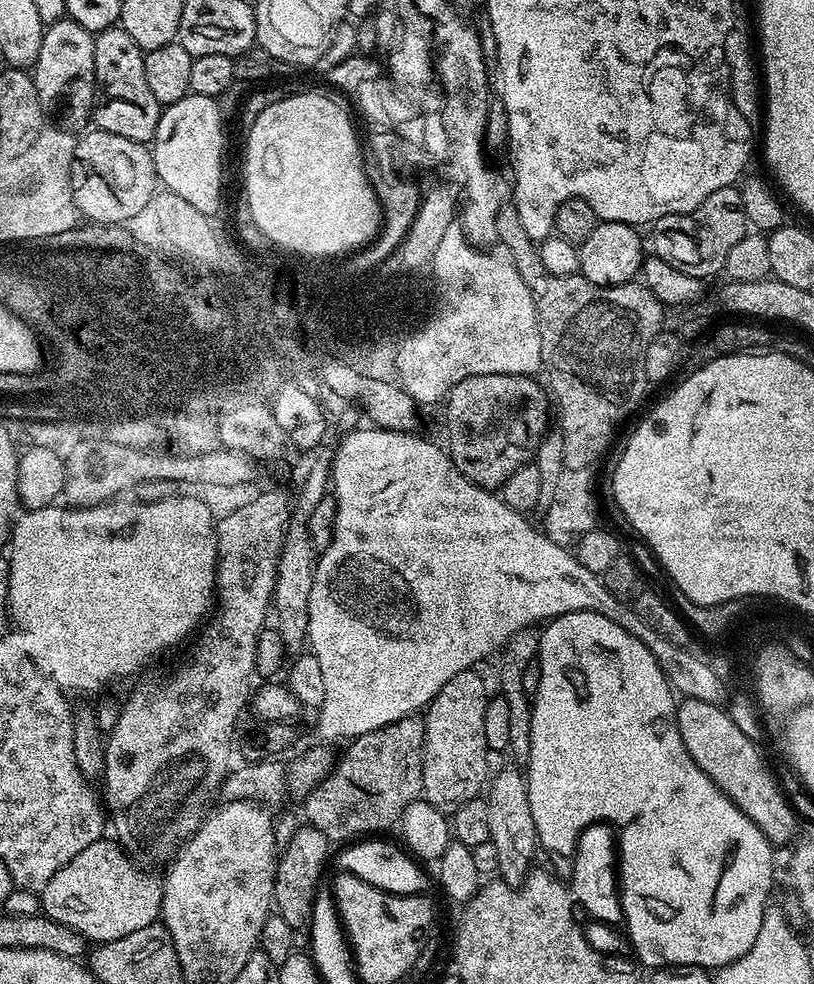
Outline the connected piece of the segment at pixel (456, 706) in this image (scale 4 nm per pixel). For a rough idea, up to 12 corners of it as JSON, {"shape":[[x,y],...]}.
{"shape":[[475,669],[424,712],[422,798],[452,814],[487,783]]}

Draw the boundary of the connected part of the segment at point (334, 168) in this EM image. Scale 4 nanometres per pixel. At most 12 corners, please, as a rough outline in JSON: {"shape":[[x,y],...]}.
{"shape":[[285,94],[248,132],[269,242],[371,245],[382,227],[348,112]]}

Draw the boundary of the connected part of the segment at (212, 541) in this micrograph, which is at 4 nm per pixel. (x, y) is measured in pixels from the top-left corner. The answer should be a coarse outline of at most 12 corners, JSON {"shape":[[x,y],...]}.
{"shape":[[196,496],[25,511],[24,645],[65,694],[205,623]]}

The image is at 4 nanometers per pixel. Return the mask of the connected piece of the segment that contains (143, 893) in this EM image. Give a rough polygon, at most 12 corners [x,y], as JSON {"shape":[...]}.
{"shape":[[112,838],[39,893],[43,915],[105,944],[161,919],[163,883]]}

